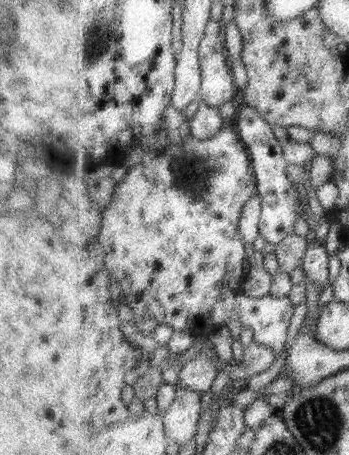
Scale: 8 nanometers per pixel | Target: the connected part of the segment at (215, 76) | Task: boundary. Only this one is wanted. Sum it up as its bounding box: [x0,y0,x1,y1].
[200,19,236,108]

